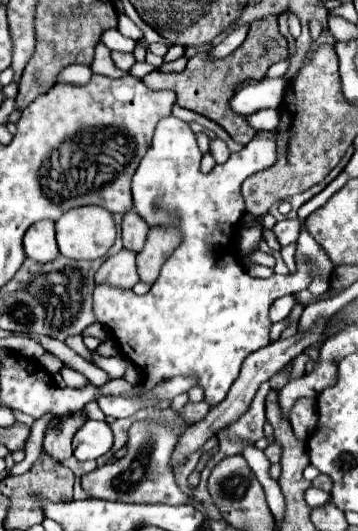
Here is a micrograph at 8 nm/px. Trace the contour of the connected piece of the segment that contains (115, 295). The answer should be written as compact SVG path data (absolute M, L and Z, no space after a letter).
M166 117L156 125L154 141L140 161L134 177L132 177L132 195L134 195L134 211L150 225L168 225L178 223L184 235L182 245L168 257L164 263L156 283L146 295L136 295L132 291L98 283L94 289L94 313L96 319L110 329L116 345L126 359L130 359L142 371L142 385L152 389L176 375L198 375L200 387L204 387L204 401L212 407L224 401L228 389L236 381L242 361L266 347L268 333L270 333L270 319L268 309L270 305L284 295L298 293L312 283L314 265L310 261L296 261L294 275L272 275L268 279L254 279L250 277L240 259L236 249L236 229L238 221L246 213L246 205L240 193L240 187L246 177L264 171L276 163L276 141L270 131L260 131L248 145L244 145L238 153L232 153L224 165L216 165L214 171L208 175L200 173L200 149L196 143L196 135L188 123Z

